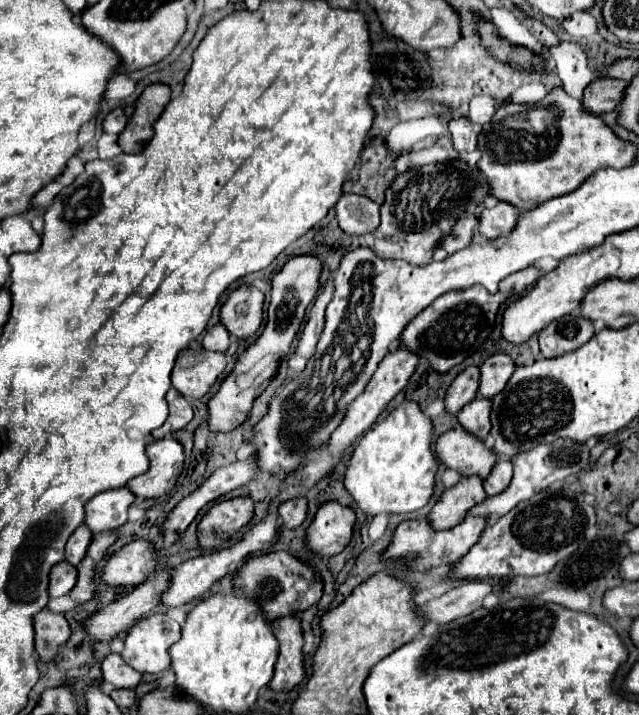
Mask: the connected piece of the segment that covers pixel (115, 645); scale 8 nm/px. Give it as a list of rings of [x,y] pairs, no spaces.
[[[114,638],[111,642],[110,653],[104,662],[102,662],[102,678],[109,687],[116,688],[136,688],[138,682],[142,680],[140,672],[134,672],[124,660],[120,658],[120,652],[123,650],[123,641]]]

